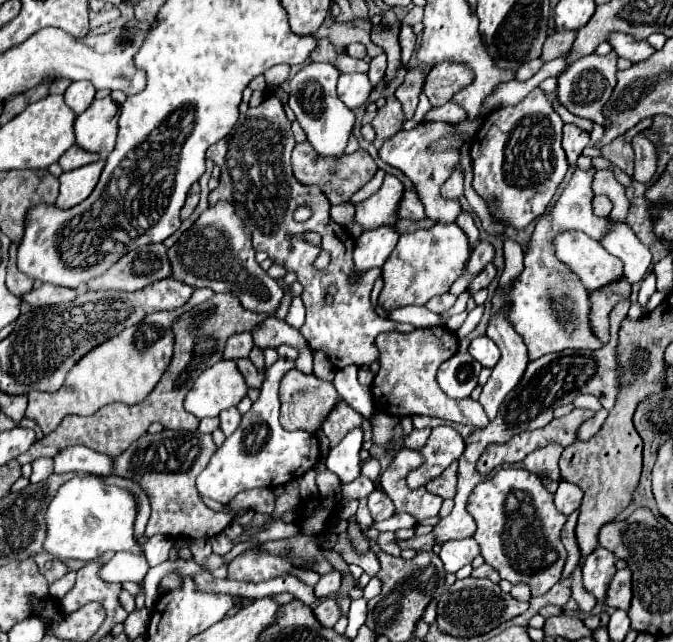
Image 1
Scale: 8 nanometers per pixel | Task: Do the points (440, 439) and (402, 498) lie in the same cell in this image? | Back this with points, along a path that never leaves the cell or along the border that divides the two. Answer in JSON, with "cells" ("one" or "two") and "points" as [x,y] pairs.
{"cells":"two","points":[[420,450],[422,456],[424,457],[424,463],[418,469],[411,471],[407,475],[406,480],[407,485],[411,489],[416,489],[425,486]]}

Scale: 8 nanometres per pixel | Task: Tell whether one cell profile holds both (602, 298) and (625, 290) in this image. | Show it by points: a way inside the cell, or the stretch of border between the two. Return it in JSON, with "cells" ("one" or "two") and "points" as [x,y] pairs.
{"cells":"one","points":[[604,292]]}

